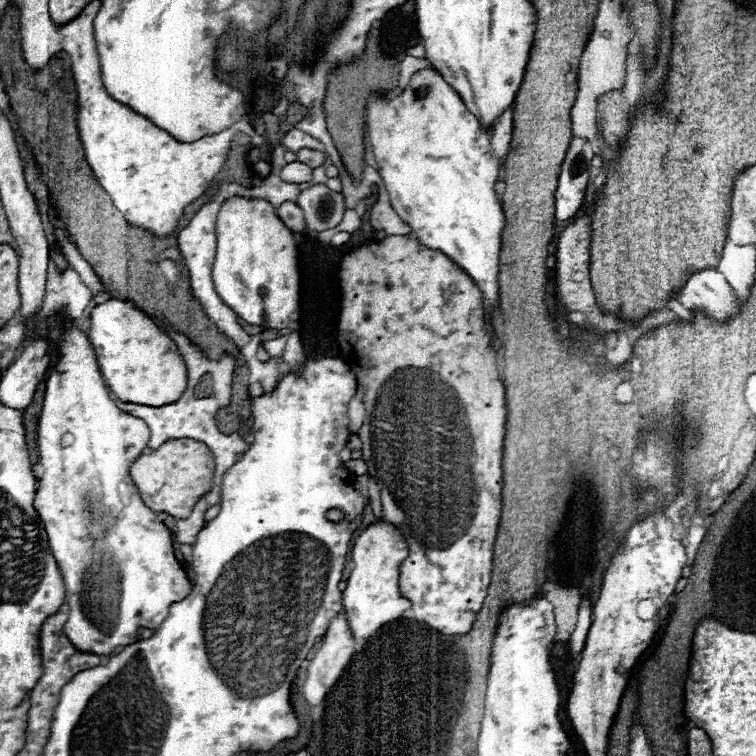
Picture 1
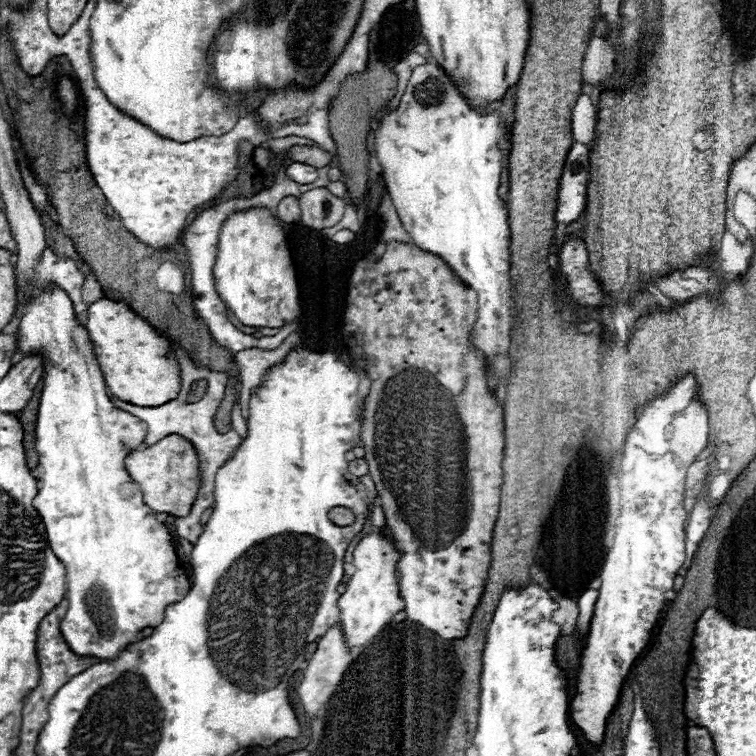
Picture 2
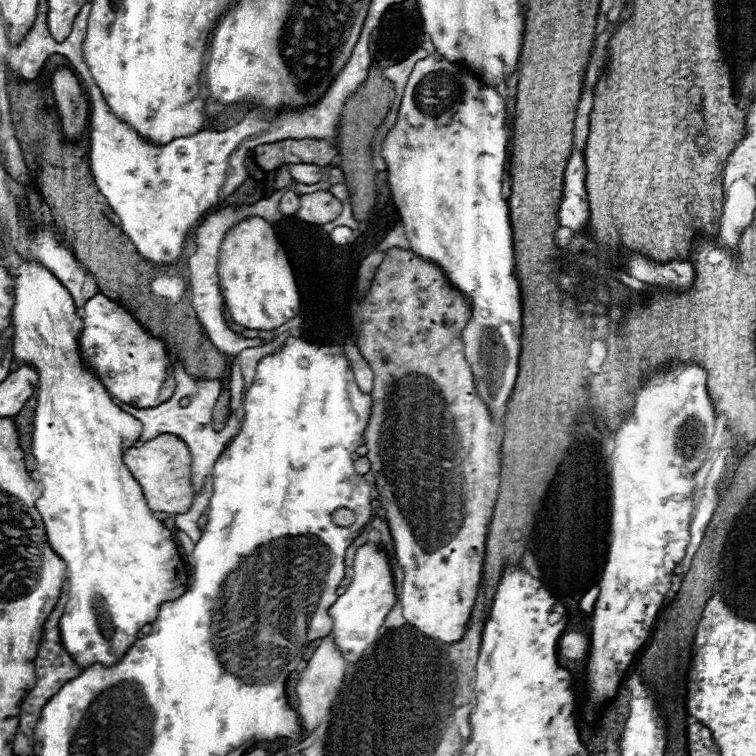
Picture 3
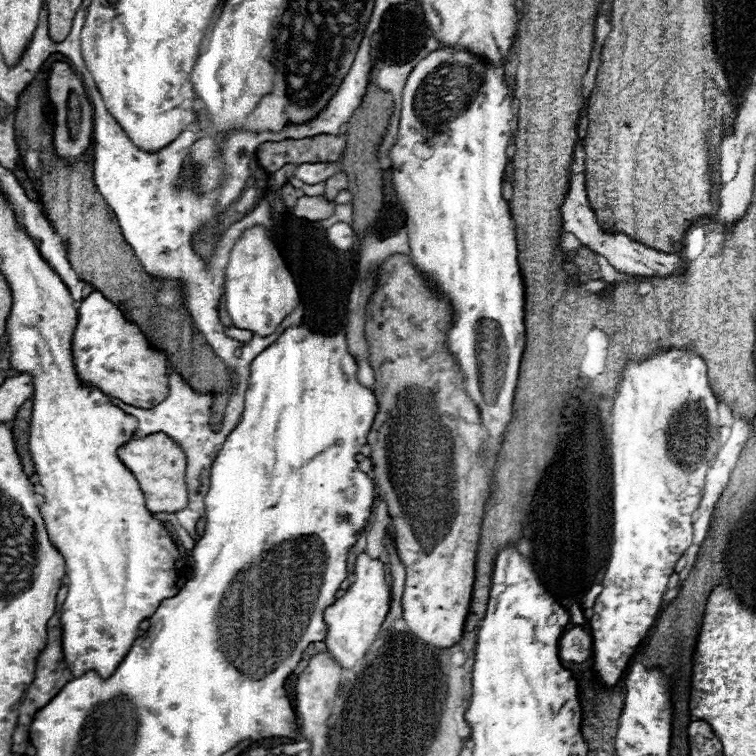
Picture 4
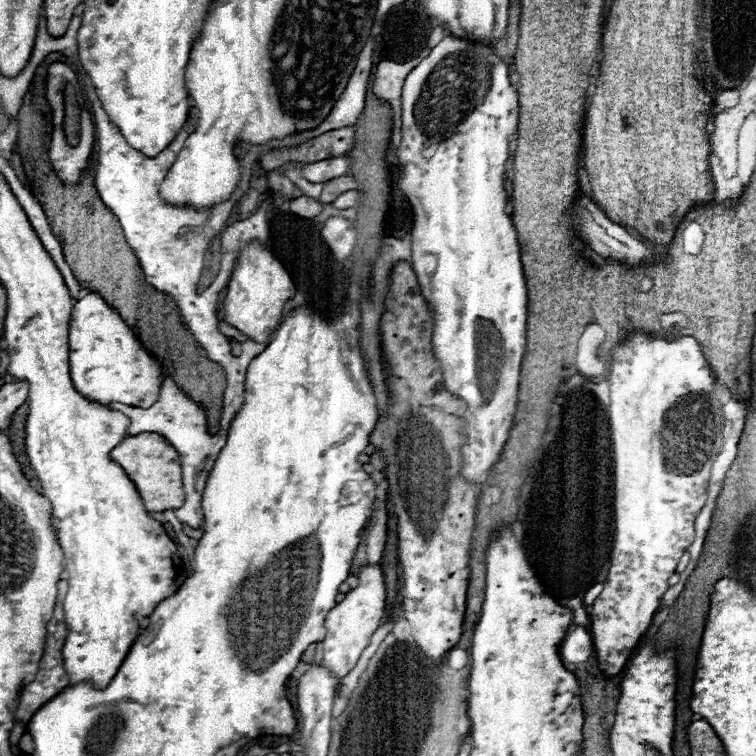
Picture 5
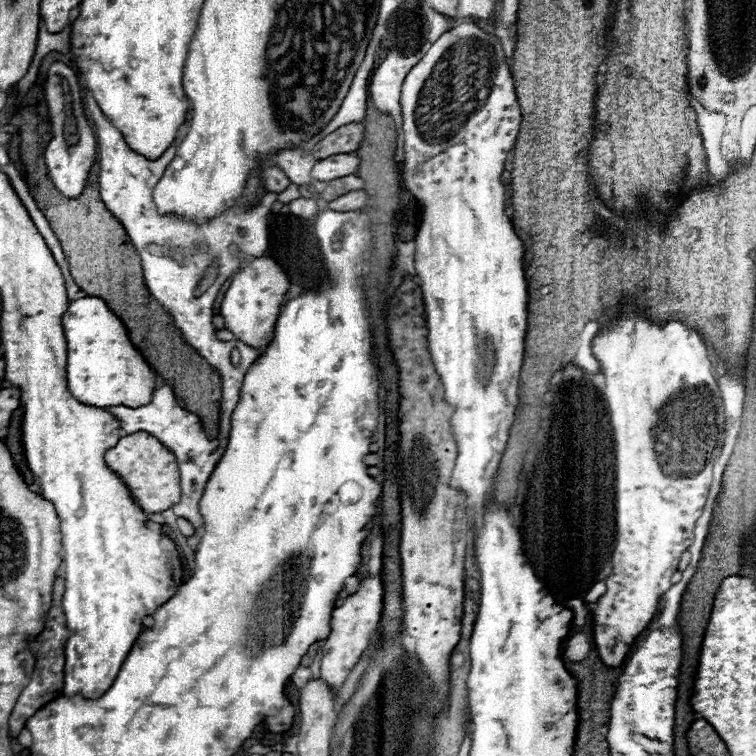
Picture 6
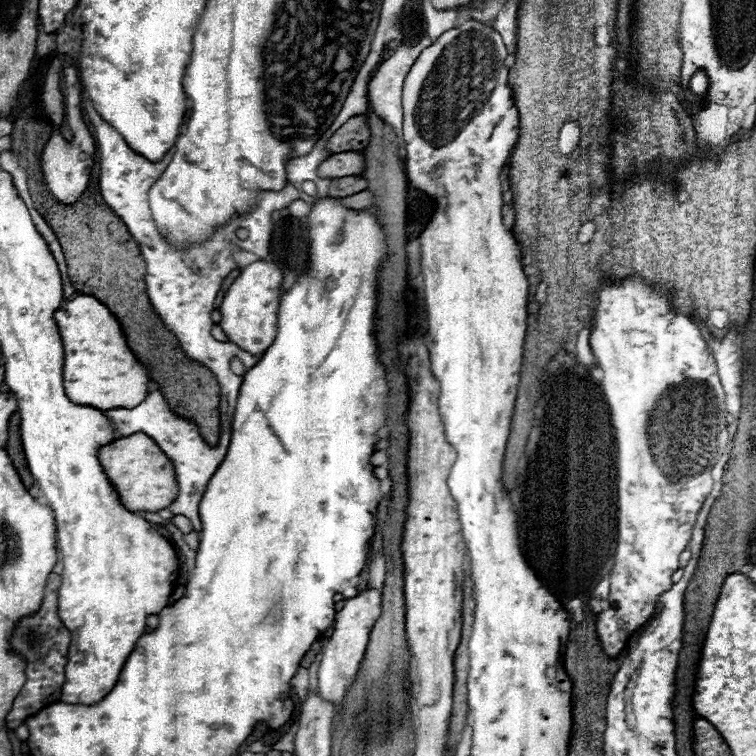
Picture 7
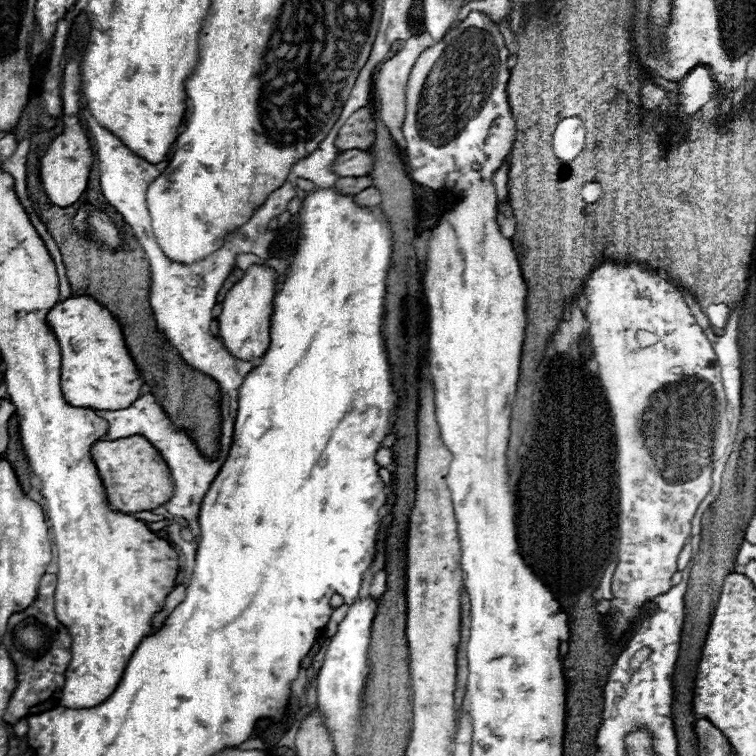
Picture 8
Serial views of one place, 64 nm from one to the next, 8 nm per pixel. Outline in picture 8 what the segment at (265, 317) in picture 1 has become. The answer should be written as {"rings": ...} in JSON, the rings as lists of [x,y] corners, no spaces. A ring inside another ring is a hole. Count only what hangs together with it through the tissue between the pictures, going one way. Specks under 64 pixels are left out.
{"rings":[[[268,266],[248,268],[244,278],[228,290],[222,302],[222,314],[218,316],[218,322],[220,322],[220,342],[222,346],[226,346],[226,350],[230,350],[230,354],[234,354],[234,358],[254,362],[264,356],[270,344],[270,314],[274,296],[276,296],[276,272]]]}

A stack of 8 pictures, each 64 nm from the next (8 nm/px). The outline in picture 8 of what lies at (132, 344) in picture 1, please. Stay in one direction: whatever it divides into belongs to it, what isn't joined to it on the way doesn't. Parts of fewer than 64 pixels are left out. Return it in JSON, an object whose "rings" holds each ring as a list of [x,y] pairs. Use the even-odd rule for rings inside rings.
{"rings":[[[86,296],[68,298],[64,302],[58,302],[48,312],[46,322],[52,328],[60,346],[60,390],[70,406],[120,410],[128,408],[134,400],[140,398],[140,388],[144,380],[124,344],[118,322],[104,306]]]}

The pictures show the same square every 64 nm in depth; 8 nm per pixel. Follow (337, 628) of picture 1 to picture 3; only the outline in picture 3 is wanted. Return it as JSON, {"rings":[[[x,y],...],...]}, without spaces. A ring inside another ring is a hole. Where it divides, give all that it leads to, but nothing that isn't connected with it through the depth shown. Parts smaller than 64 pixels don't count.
{"rings":[[[332,636],[322,638],[322,644],[316,648],[312,658],[308,660],[308,666],[302,670],[298,686],[296,686],[298,714],[300,714],[300,718],[304,722],[304,728],[308,732],[314,732],[320,726],[320,720],[330,712],[330,708],[332,708],[332,704],[334,704],[334,700],[338,696],[338,690],[340,690],[346,666],[348,666],[348,662],[342,658],[342,654],[336,648]]]}

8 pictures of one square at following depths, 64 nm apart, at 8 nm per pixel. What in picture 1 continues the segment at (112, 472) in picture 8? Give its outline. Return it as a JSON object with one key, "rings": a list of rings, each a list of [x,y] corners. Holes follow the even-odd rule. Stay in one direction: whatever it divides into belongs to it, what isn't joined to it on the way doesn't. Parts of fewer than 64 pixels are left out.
{"rings":[[[176,438],[166,440],[158,450],[142,452],[130,464],[130,476],[140,490],[140,496],[154,512],[166,512],[174,518],[188,518],[194,504],[210,490],[214,460],[208,448],[196,440]]]}

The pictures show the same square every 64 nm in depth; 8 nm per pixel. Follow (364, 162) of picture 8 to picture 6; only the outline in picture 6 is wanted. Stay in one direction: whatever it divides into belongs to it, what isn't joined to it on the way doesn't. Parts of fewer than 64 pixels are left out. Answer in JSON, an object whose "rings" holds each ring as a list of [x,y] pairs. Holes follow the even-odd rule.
{"rings":[[[334,154],[330,158],[320,160],[314,168],[312,168],[312,178],[314,180],[324,180],[330,182],[334,178],[342,178],[348,174],[354,174],[360,166],[360,158],[356,154]]]}

